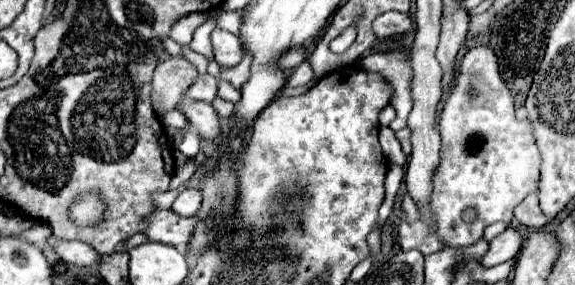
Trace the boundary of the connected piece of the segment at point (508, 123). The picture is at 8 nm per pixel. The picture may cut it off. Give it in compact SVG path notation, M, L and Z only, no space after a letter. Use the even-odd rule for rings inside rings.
M484 45L470 49L462 57L460 71L440 113L438 131L442 135L442 149L430 199L436 223L428 227L418 219L410 225L402 217L398 227L402 251L418 249L422 255L430 255L444 247L472 245L482 239L482 233L490 223L508 223L514 207L530 191L538 189L540 153L534 133L526 119L516 119L514 111L514 99L500 79L496 55ZM466 209L476 213L476 219L470 223L462 219Z

